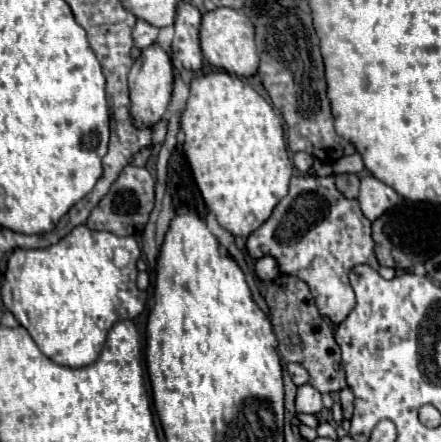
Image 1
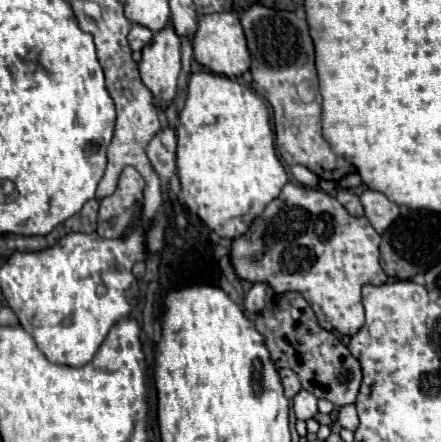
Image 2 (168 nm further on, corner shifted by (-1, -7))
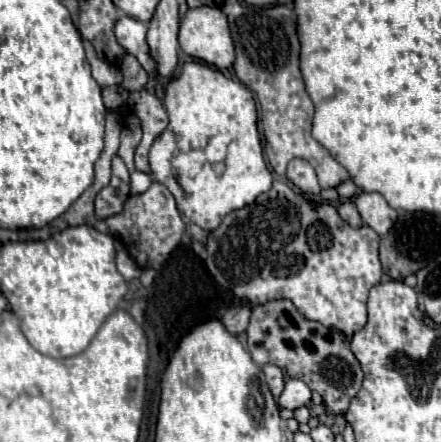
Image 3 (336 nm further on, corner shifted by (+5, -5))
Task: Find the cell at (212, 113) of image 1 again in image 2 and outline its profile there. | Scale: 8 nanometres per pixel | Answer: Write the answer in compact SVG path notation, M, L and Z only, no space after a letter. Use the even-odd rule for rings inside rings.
M197 72L191 76L187 86L187 100L179 112L177 126L177 168L183 188L183 200L191 212L213 228L221 238L235 240L253 220L263 216L263 208L279 196L281 188L287 184L287 172L277 156L273 130L269 122L269 110L263 98L259 98L253 89L245 88L227 76L213 72Z

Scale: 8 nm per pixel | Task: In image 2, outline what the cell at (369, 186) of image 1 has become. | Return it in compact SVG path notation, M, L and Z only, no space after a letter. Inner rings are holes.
M363 190L361 194L361 204L365 208L365 216L369 224L381 234L383 230L389 228L389 224L399 216L399 206L391 202L385 194L377 190Z

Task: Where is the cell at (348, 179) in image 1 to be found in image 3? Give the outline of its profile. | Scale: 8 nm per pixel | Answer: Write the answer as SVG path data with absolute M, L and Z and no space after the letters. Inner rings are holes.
M351 202L339 204L339 206L337 206L337 212L339 212L339 216L341 216L349 226L353 226L353 228L359 228L359 226L363 224L363 220L361 220L355 204L351 204Z

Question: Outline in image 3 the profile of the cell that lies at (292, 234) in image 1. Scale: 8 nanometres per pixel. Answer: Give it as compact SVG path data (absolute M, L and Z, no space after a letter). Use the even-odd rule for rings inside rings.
M275 180L269 192L259 194L253 204L229 212L219 228L209 232L205 266L219 286L229 288L239 300L249 302L251 306L285 298L291 300L297 310L301 310L303 318L353 336L365 326L367 294L383 276L377 250L379 234L375 230L369 226L351 228L339 218L331 204L321 202L317 208L311 208L309 200L305 200L301 194L295 194L287 182Z

